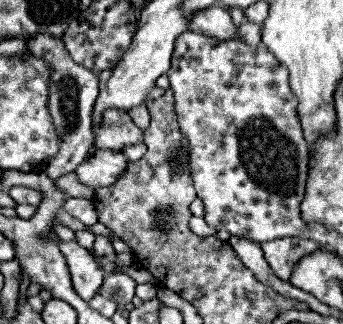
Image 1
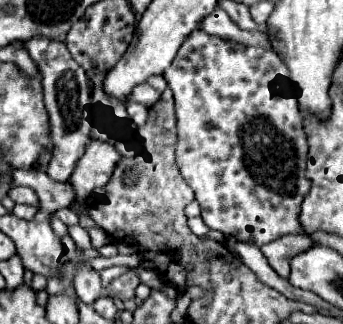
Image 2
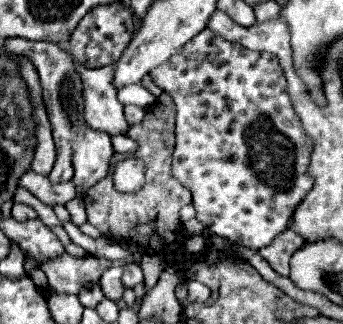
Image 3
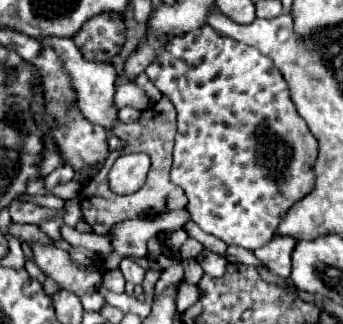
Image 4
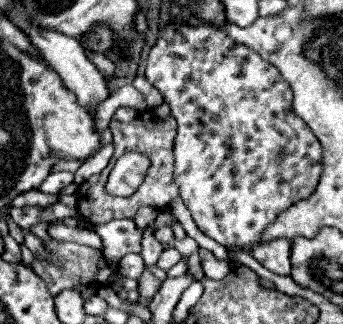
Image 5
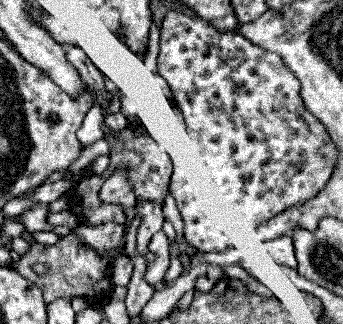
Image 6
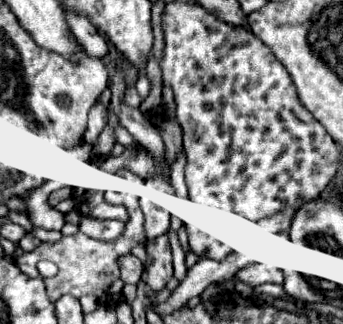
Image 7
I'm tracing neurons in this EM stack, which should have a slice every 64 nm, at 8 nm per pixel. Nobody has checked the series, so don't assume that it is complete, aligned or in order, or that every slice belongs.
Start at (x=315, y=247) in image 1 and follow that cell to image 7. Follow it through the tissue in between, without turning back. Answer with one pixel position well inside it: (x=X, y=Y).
(x=267, y=272)

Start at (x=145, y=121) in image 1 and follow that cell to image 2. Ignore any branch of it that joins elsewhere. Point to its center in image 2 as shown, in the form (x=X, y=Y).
(x=139, y=114)

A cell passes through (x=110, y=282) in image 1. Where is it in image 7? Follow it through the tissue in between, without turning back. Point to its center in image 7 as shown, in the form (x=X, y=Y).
(x=132, y=270)

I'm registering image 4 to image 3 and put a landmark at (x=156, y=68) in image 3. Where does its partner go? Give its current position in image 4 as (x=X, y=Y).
(x=156, y=68)

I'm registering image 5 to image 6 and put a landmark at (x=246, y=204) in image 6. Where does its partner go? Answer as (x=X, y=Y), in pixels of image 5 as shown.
(x=238, y=212)

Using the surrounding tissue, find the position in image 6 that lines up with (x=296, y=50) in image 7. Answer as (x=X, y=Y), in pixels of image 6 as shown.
(x=300, y=53)

